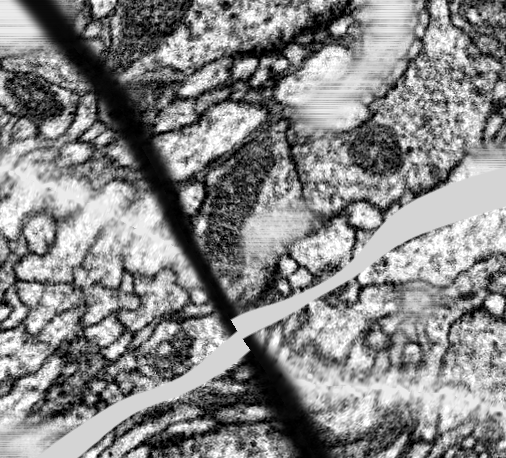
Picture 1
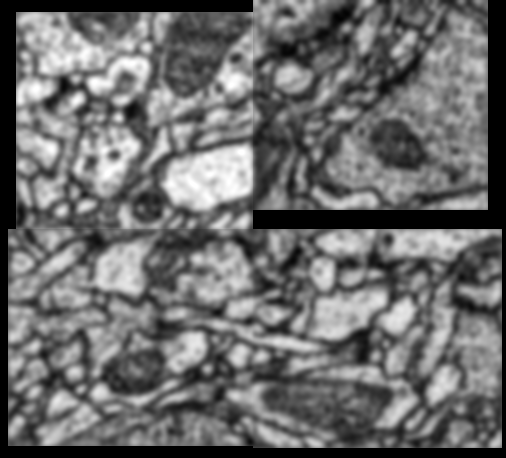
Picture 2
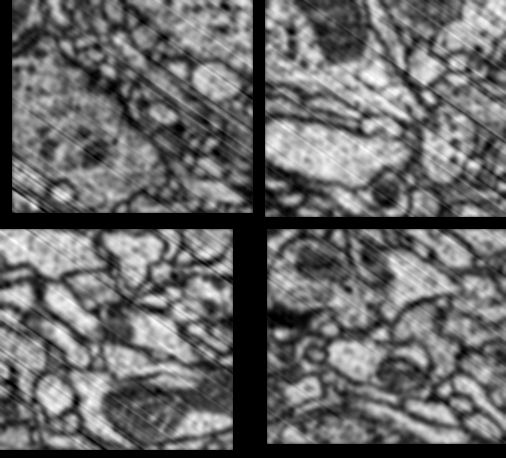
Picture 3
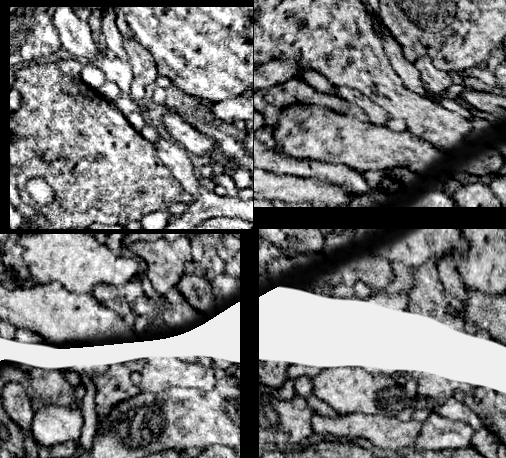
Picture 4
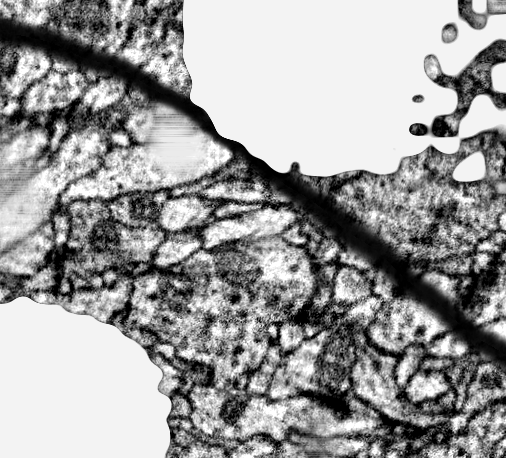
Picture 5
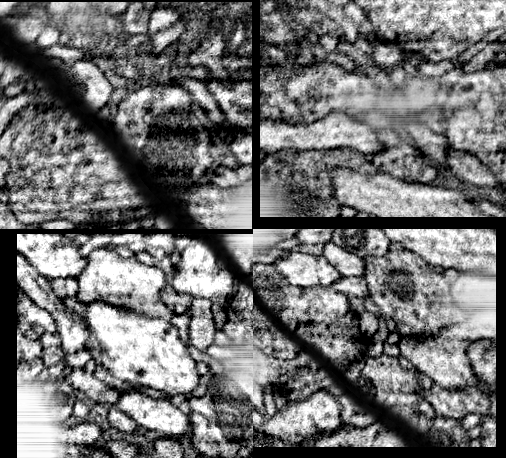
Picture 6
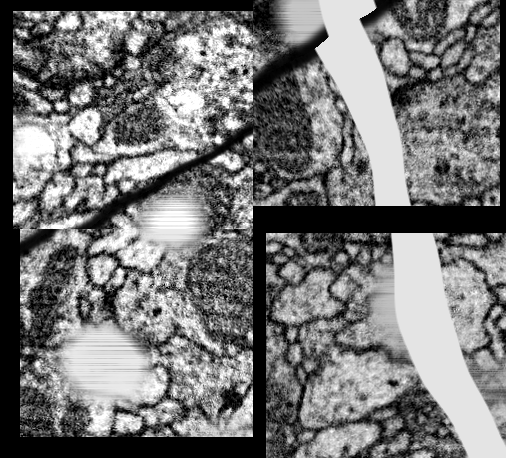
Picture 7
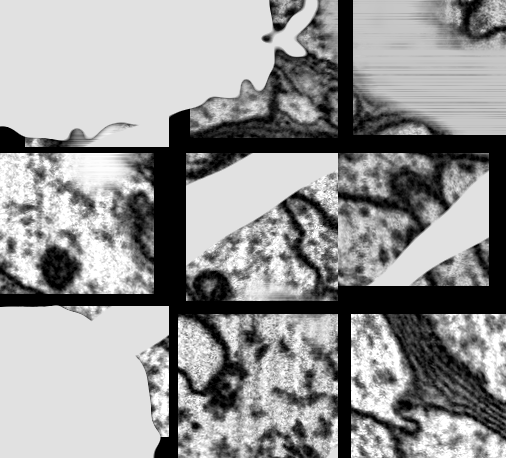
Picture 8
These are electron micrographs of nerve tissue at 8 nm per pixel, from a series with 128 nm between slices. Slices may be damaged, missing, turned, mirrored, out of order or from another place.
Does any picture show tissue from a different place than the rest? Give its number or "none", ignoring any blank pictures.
8

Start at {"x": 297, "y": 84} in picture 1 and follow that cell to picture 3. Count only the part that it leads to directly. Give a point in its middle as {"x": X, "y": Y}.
{"x": 214, "y": 83}

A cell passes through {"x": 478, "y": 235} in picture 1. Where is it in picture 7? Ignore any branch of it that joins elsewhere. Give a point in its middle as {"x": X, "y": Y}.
{"x": 456, "y": 301}

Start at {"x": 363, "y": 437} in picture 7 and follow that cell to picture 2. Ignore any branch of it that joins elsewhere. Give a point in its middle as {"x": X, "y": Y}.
{"x": 437, "y": 388}

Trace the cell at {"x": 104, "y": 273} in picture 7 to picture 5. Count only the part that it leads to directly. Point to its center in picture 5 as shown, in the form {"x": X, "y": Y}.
{"x": 177, "y": 248}

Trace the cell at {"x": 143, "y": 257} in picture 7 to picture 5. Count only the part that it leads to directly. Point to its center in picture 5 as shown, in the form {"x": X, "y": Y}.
{"x": 259, "y": 224}

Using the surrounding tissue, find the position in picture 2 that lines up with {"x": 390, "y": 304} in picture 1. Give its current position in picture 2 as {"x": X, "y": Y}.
{"x": 411, "y": 275}

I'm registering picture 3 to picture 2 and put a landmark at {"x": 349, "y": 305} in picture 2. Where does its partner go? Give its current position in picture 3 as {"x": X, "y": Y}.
{"x": 131, "y": 308}

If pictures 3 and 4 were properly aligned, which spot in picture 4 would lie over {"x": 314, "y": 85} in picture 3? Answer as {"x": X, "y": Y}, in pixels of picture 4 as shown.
{"x": 316, "y": 63}

